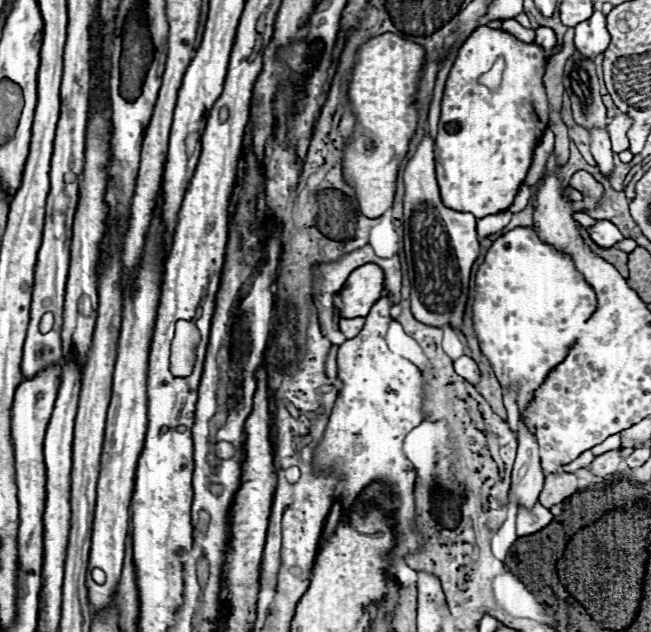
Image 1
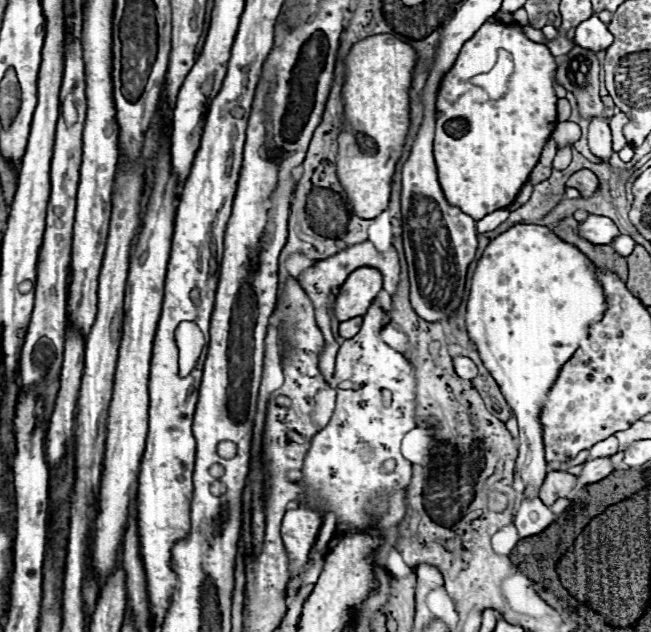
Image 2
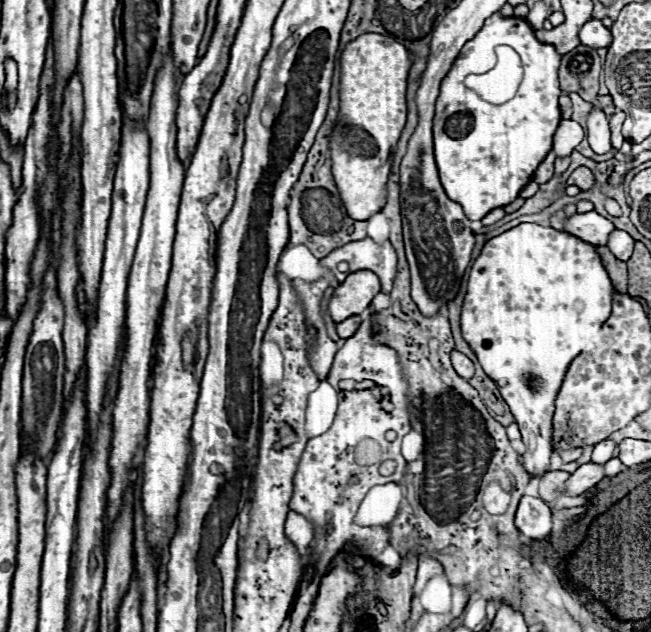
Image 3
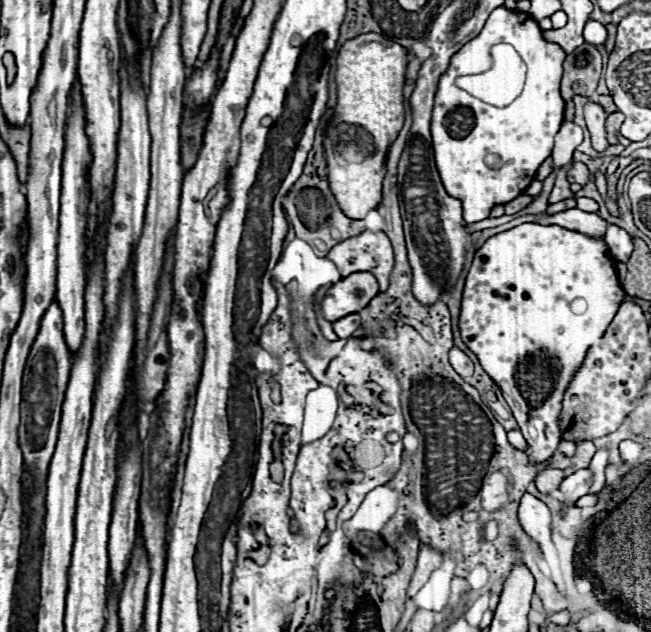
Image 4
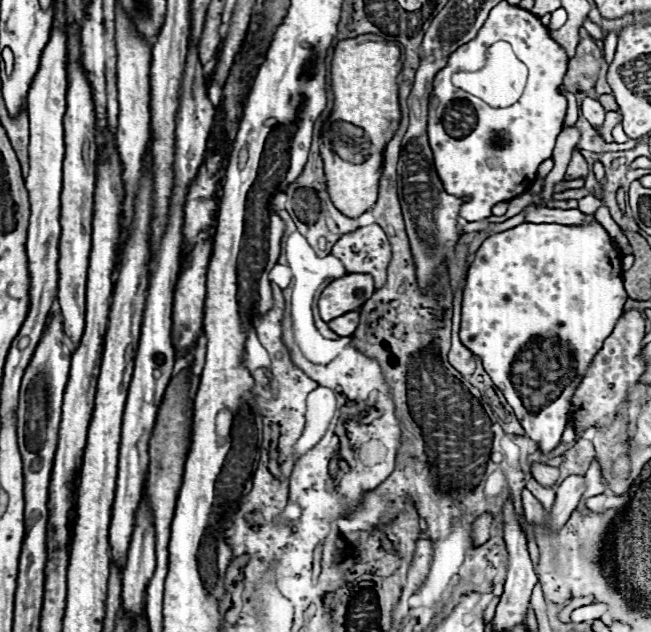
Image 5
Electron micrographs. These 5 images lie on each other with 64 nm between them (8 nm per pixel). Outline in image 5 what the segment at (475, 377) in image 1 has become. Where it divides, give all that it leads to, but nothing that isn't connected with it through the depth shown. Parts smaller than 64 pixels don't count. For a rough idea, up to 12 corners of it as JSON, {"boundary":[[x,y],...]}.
{"boundary":[[454,334],[448,354],[450,364],[470,376],[476,356]]}

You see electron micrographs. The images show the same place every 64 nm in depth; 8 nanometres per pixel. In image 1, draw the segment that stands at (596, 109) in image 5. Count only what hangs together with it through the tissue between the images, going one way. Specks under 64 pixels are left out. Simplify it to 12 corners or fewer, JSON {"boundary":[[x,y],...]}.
{"boundary":[[606,128],[590,130],[590,152],[602,174],[614,170]]}

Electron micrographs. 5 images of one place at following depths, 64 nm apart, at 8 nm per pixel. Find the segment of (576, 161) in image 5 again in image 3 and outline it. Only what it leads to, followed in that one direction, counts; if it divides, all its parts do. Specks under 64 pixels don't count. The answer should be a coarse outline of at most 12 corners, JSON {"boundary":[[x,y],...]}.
{"boundary":[[586,166],[570,174],[566,182],[588,190],[594,184],[594,176]]}

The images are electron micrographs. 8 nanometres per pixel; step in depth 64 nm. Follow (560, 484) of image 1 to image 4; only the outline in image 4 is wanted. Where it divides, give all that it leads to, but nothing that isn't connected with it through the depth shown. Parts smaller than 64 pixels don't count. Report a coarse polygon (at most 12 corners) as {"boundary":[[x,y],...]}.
{"boundary":[[546,468],[534,478],[538,490],[552,494],[558,490],[564,474]]}

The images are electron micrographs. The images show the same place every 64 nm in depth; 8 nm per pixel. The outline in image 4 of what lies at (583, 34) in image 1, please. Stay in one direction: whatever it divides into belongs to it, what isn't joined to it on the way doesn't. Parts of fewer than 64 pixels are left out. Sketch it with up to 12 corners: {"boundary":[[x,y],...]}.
{"boundary":[[596,20],[584,26],[584,40],[594,46],[606,42],[606,26]]}

